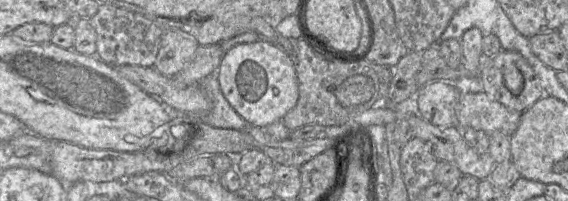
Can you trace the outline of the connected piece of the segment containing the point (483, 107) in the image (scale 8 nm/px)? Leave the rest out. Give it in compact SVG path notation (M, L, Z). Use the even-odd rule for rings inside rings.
M464 91L456 107L457 125L471 127L487 134L501 131L508 136L517 130L521 115L492 100L483 91L471 93Z

